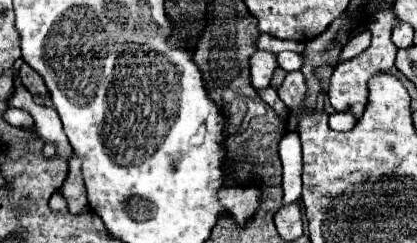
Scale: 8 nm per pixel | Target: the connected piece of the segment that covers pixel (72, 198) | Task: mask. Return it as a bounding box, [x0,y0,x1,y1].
[60,153,88,214]

